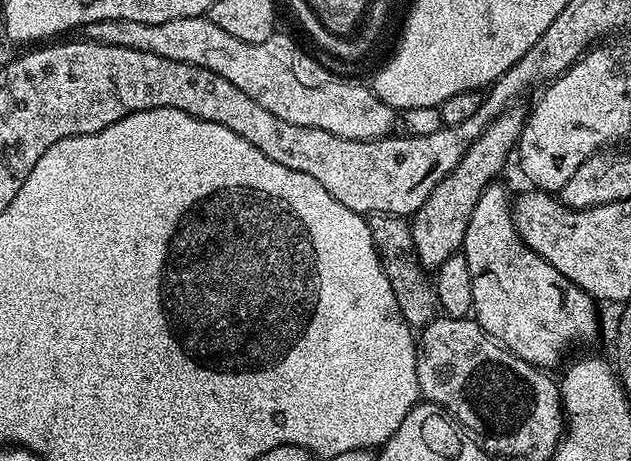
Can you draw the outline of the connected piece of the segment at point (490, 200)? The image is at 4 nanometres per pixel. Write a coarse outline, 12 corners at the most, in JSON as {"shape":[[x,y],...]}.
{"shape":[[500,182],[462,255],[477,324],[552,370],[597,301],[518,234]]}

